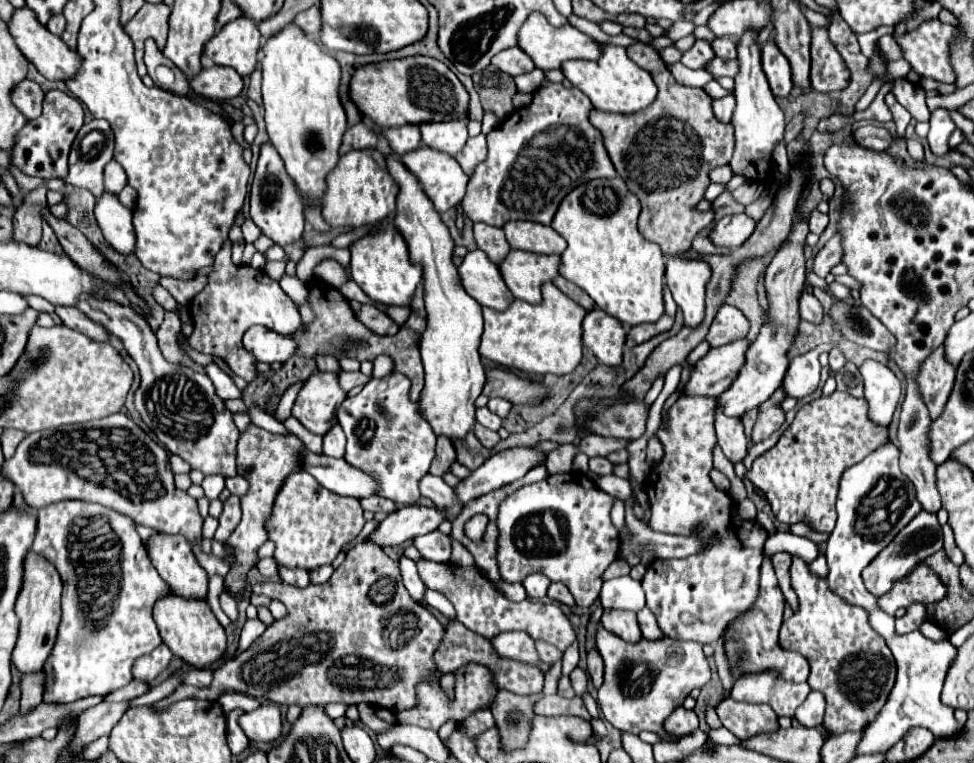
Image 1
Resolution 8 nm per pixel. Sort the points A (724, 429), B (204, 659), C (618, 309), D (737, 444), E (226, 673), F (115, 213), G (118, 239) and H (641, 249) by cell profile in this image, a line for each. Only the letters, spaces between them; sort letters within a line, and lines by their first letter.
A D
B
C H
E
F G

